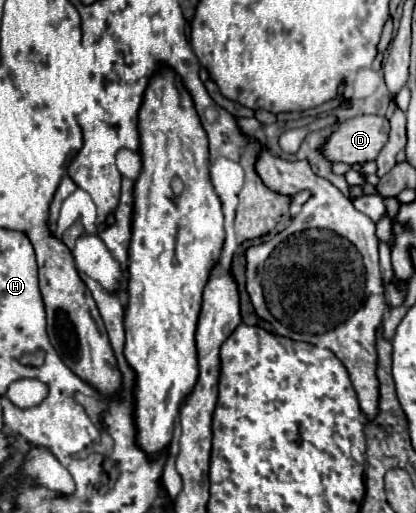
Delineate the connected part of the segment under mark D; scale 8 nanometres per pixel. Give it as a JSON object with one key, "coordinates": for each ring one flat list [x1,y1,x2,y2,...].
{"coordinates":[[357,116,339,124,339,128,331,134,329,142,325,144,323,154,331,162,345,162,349,166,365,164,377,158,387,140,389,140,389,120,385,116]]}

